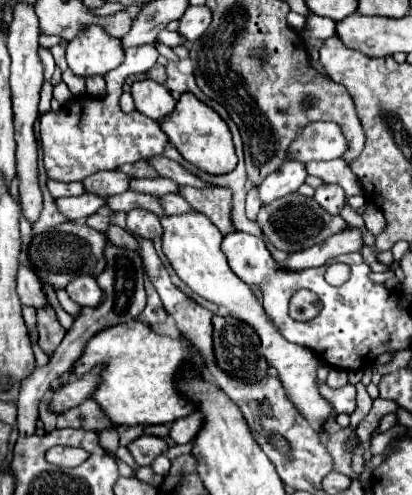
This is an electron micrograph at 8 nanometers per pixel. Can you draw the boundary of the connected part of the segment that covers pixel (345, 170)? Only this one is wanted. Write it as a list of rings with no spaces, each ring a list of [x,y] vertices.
[[[342,158],[327,164],[324,162],[308,162],[306,164],[306,172],[310,176],[322,178],[324,182],[340,184],[344,188],[346,196],[354,196],[354,194],[360,194],[362,192],[359,180],[353,174],[350,166]]]

